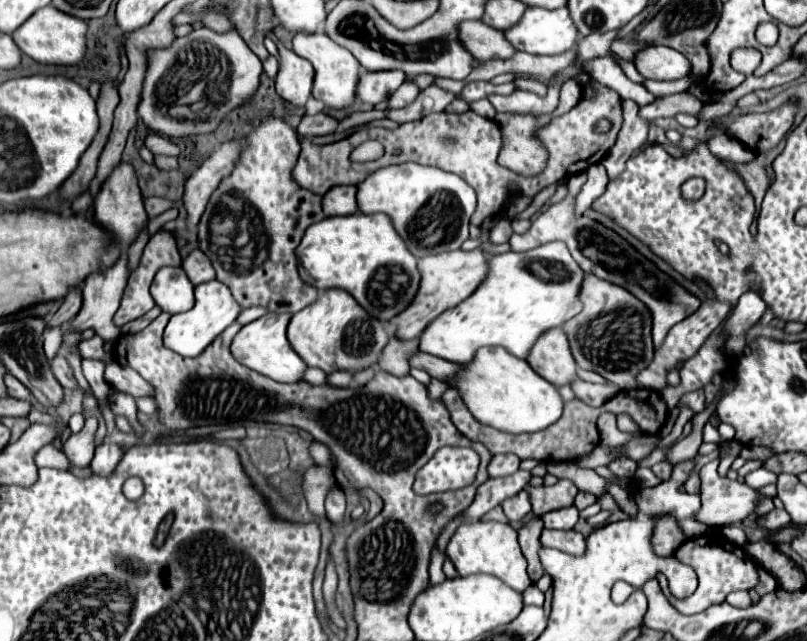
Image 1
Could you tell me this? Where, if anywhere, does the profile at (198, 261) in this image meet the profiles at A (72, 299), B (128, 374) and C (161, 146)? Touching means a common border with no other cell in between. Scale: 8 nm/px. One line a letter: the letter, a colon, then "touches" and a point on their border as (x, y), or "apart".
A: apart
B: apart
C: apart

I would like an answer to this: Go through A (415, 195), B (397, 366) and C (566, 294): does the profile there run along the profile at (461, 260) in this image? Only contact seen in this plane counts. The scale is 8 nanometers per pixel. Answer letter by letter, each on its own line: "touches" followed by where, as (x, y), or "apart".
A: touches (438, 253)
B: touches (402, 340)
C: touches (459, 302)

